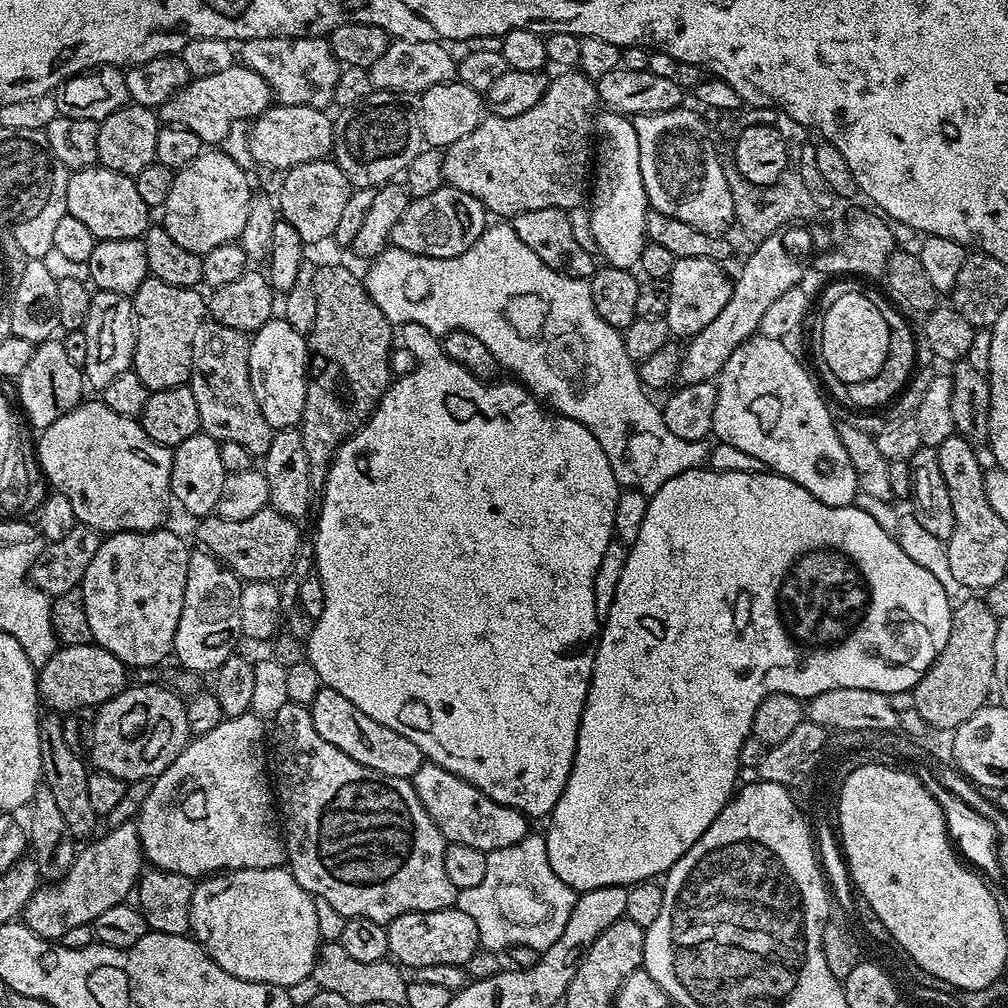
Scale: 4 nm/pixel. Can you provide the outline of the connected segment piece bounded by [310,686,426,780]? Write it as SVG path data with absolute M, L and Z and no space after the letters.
M321 686L310 705L310 711L314 718L314 730L318 730L318 734L330 742L330 746L338 746L342 754L354 758L354 762L370 770L378 770L378 774L407 780L415 774L418 766L426 762L422 750L418 750L410 738L402 738L402 734L390 730L390 726L374 722L370 714L362 714L362 710L358 710L350 698L338 694L338 690Z

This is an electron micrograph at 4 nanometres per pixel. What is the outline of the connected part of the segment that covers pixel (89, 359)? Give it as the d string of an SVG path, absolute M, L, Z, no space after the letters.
M96 290L91 293L91 298L83 327L89 353L86 354L82 373L96 390L102 390L110 382L114 382L118 374L127 372L132 367L132 355L136 349L136 321L129 297Z

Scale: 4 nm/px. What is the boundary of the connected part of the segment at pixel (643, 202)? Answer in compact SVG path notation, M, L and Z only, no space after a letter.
M604 110L595 117L594 136L598 143L594 148L594 191L590 196L590 211L595 241L600 247L599 255L607 259L609 267L630 270L639 265L647 243L645 218L650 211L642 182L636 126L629 117Z

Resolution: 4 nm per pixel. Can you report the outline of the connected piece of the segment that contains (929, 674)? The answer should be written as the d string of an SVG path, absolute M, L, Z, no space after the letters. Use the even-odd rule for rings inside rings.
M984 598L964 600L952 609L950 638L944 648L936 653L936 660L920 676L911 689L912 706L926 718L929 729L955 730L970 714L989 703L988 691L993 691L996 679L996 626L995 613L988 608Z

